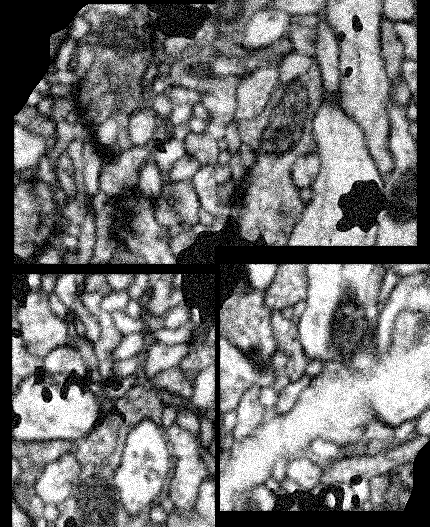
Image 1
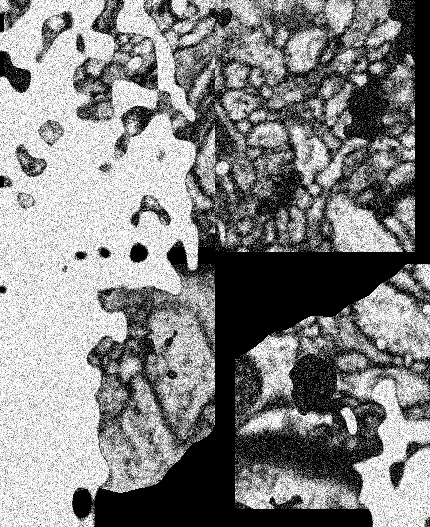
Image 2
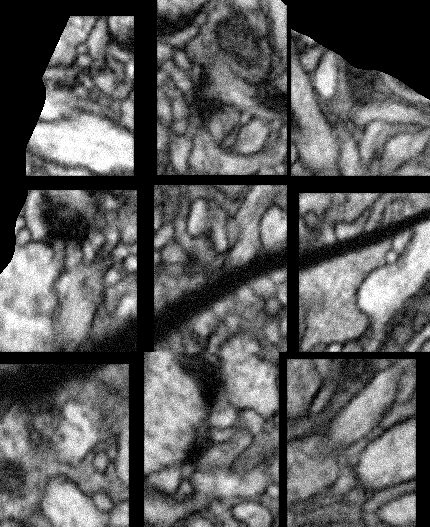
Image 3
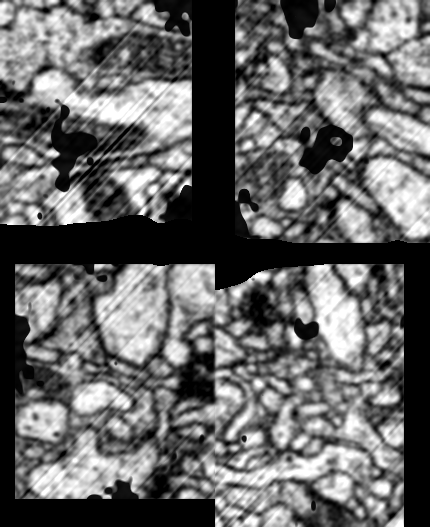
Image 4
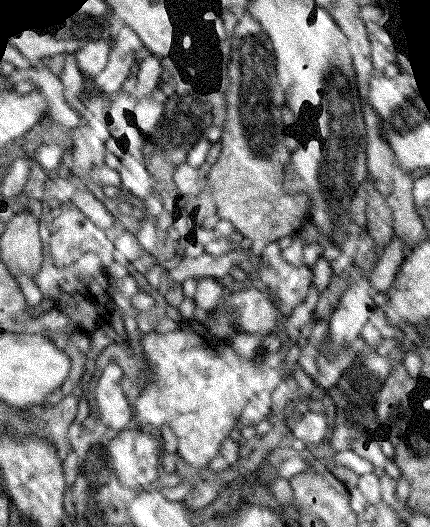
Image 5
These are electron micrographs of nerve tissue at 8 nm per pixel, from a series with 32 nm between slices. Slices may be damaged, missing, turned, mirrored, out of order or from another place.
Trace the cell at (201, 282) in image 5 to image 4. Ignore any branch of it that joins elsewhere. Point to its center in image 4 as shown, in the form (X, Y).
(395, 17)

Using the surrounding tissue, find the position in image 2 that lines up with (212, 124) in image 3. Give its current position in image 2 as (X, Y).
(286, 170)

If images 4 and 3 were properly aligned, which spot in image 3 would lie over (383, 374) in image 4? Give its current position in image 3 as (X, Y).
(195, 116)

